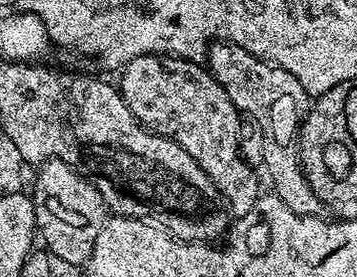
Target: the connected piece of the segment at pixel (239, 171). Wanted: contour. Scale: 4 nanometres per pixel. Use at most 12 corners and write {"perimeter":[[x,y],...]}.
{"perimeter":[[122,64],[117,86],[148,131],[177,141],[232,216],[261,188],[241,112],[206,66]]}

